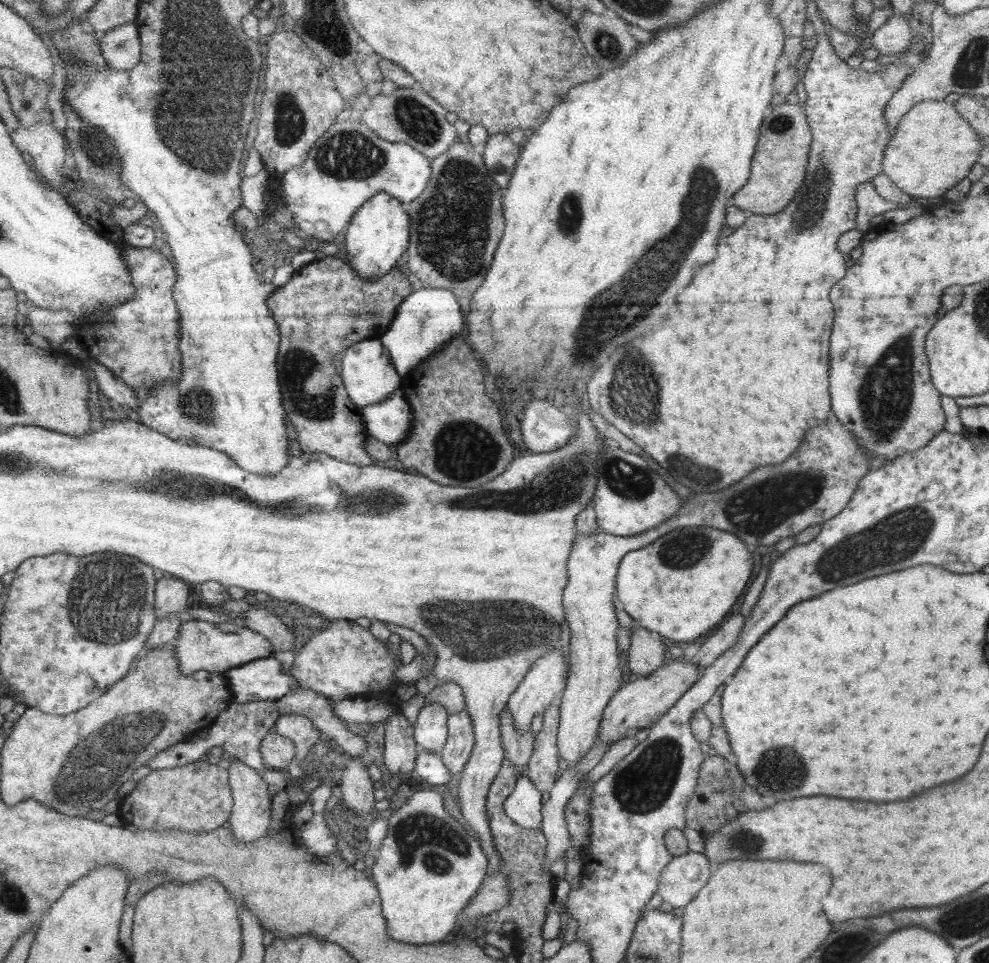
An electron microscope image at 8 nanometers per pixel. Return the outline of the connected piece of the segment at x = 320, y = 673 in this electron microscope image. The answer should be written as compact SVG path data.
M340 619L326 621L302 648L296 650L290 674L301 688L331 700L362 696L399 705L400 699L395 693L400 685L395 677L398 667L398 661L386 642L380 642L369 629L355 621Z

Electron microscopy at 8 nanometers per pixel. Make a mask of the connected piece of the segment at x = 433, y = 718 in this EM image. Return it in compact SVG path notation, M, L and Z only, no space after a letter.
M437 702L425 703L413 732L419 750L440 752L447 741L448 715L448 711Z

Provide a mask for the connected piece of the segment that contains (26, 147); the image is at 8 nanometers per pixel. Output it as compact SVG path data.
M33 124L15 129L7 126L7 131L17 148L32 156L38 176L44 176L51 188L62 192L64 177L61 168L68 147L63 133L52 124Z

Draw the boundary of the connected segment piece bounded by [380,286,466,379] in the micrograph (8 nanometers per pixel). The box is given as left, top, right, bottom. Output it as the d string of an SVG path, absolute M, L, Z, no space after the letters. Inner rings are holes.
M424 286L404 298L397 308L389 330L380 338L380 342L388 348L388 356L391 356L390 360L401 378L406 378L411 368L423 363L452 338L462 337L466 330L464 316L456 296L445 288Z

